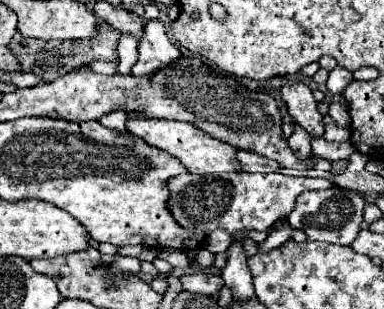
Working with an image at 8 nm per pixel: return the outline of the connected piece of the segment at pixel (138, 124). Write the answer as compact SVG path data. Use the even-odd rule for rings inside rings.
M129 117L125 121L127 131L139 139L143 139L145 143L169 153L171 157L179 159L187 171L191 173L221 173L221 171L229 171L229 169L239 169L239 163L235 159L237 149L233 149L231 145L225 145L223 141L217 141L213 137L209 137L205 131L189 125L189 123L181 123L181 121L173 121L173 119L137 119L137 117Z

